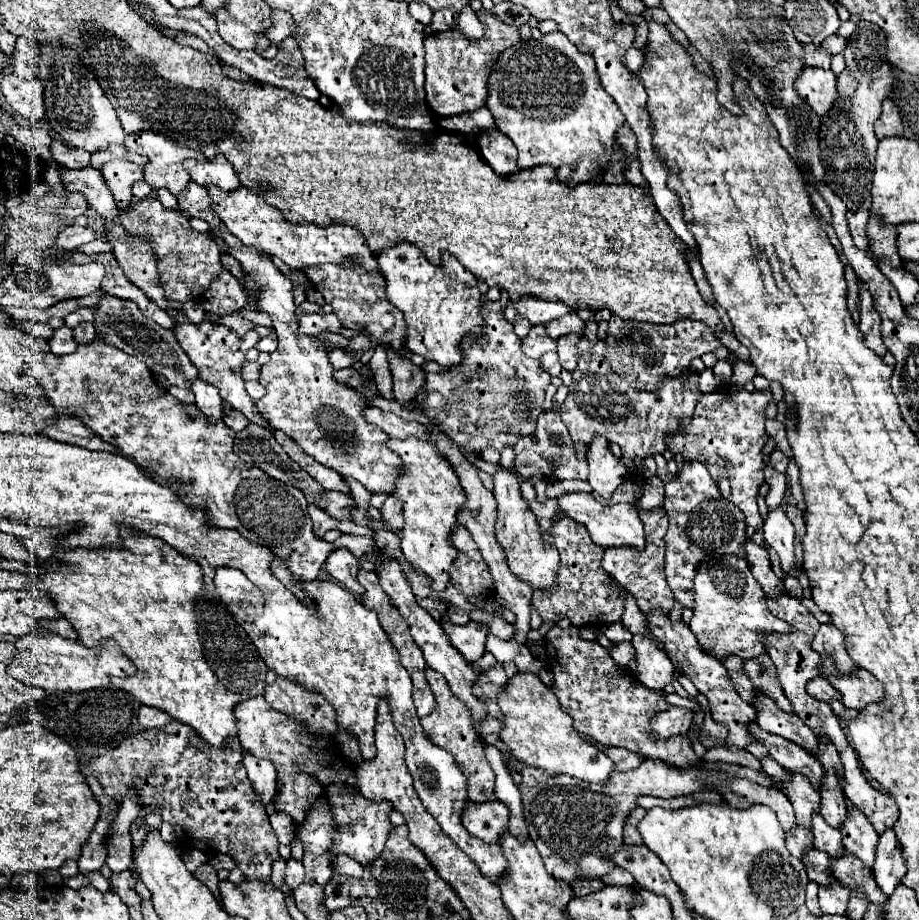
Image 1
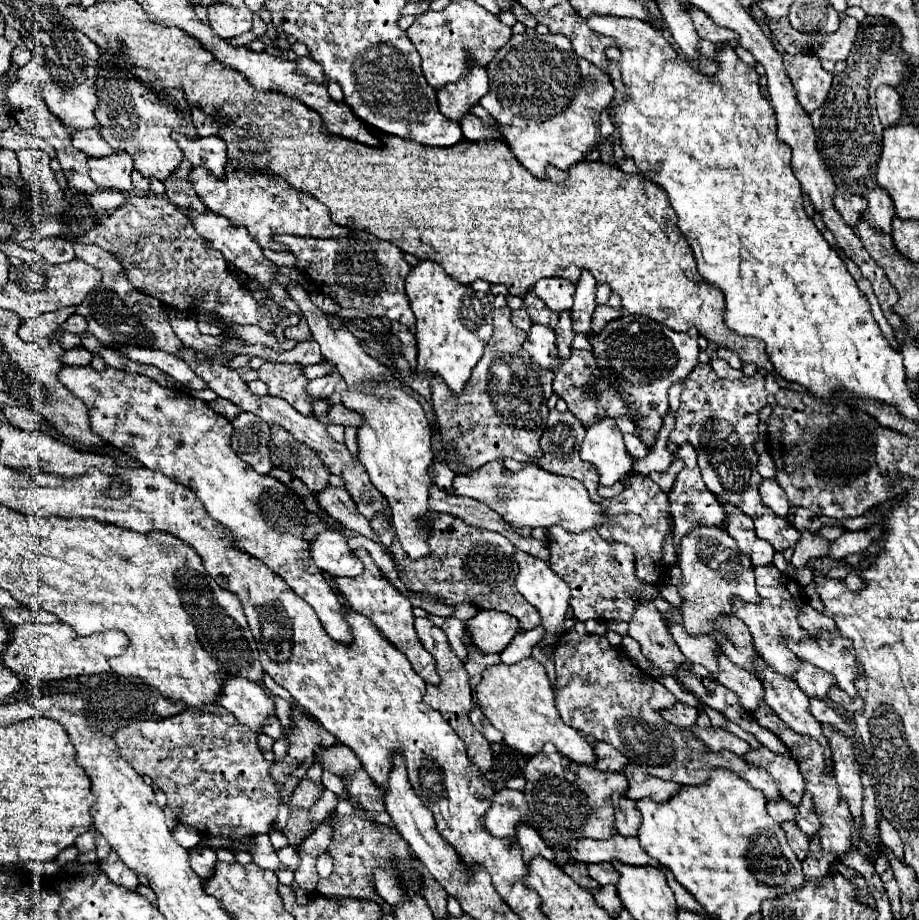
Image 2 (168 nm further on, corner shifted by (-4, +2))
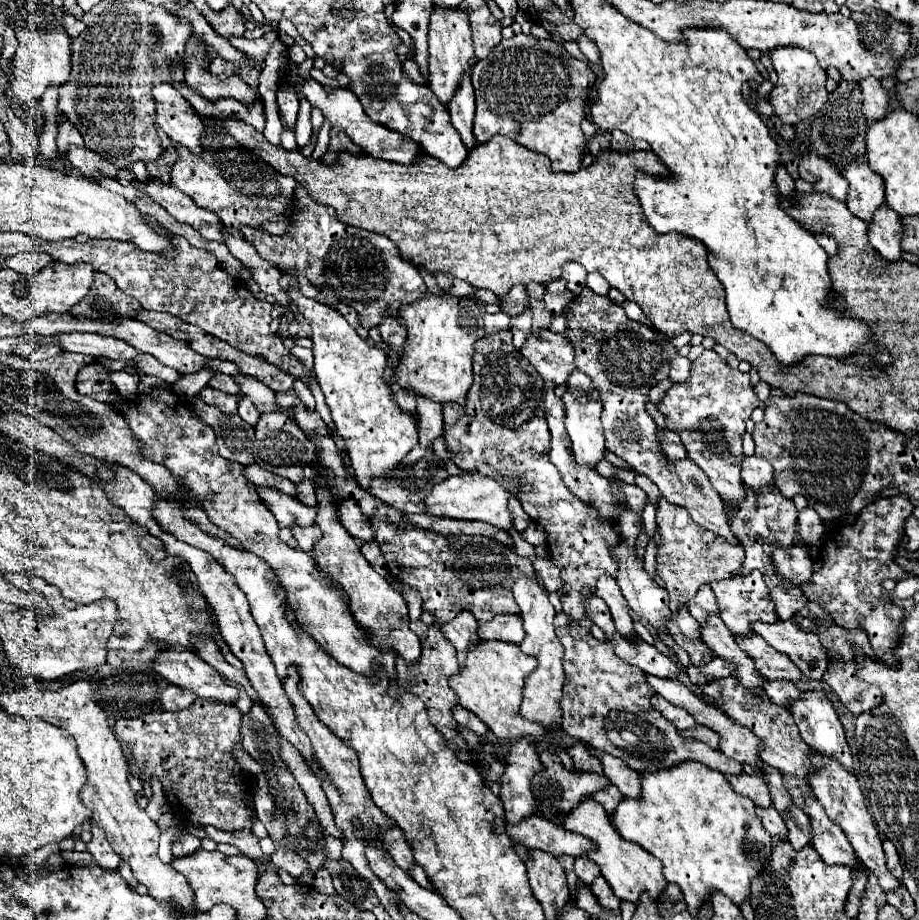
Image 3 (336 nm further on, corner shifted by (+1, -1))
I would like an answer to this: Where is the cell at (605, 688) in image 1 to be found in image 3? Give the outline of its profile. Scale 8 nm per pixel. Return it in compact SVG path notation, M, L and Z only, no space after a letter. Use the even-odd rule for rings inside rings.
M569 625L559 627L557 637L565 647L565 685L561 697L563 733L591 745L593 749L623 759L627 767L641 775L657 773L685 761L699 761L725 775L743 775L743 765L727 759L719 749L711 749L699 739L681 737L675 725L651 707L649 699L655 695L655 689L649 687L645 673L619 659L609 641L599 641L587 629Z

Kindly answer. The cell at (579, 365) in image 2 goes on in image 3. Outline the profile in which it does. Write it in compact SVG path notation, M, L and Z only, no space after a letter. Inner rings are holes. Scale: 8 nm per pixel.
M541 329L527 339L521 353L539 371L543 381L553 383L555 387L567 385L569 375L575 371L575 347L565 333Z

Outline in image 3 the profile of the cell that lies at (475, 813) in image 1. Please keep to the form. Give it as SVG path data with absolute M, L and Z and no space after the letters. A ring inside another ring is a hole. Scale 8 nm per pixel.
M531 815L523 819L523 823L519 821L515 825L505 821L505 833L517 843L523 843L527 849L543 849L555 857L571 855L577 859L595 851L595 843L591 843L591 839L563 827L555 827L537 815Z

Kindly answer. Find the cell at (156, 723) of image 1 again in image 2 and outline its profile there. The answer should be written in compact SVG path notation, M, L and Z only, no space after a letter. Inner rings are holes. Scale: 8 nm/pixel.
M160 698L160 700L156 702L156 712L158 712L158 716L162 716L162 718L176 716L176 714L180 714L182 710L184 710L184 704L172 704L172 700Z

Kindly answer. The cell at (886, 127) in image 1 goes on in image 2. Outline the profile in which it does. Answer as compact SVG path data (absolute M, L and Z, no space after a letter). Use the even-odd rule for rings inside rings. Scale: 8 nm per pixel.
M880 86L876 90L876 110L884 128L898 122L902 114L902 106L900 106L900 96L892 86Z

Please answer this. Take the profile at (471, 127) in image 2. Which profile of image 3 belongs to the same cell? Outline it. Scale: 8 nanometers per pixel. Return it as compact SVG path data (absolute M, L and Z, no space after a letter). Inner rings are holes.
M469 71L463 77L463 87L459 89L459 95L455 95L455 101L447 105L447 111L451 115L451 123L461 135L461 141L467 149L475 147L477 141L473 137L473 119L475 119L475 97L473 97L473 85L469 79Z

